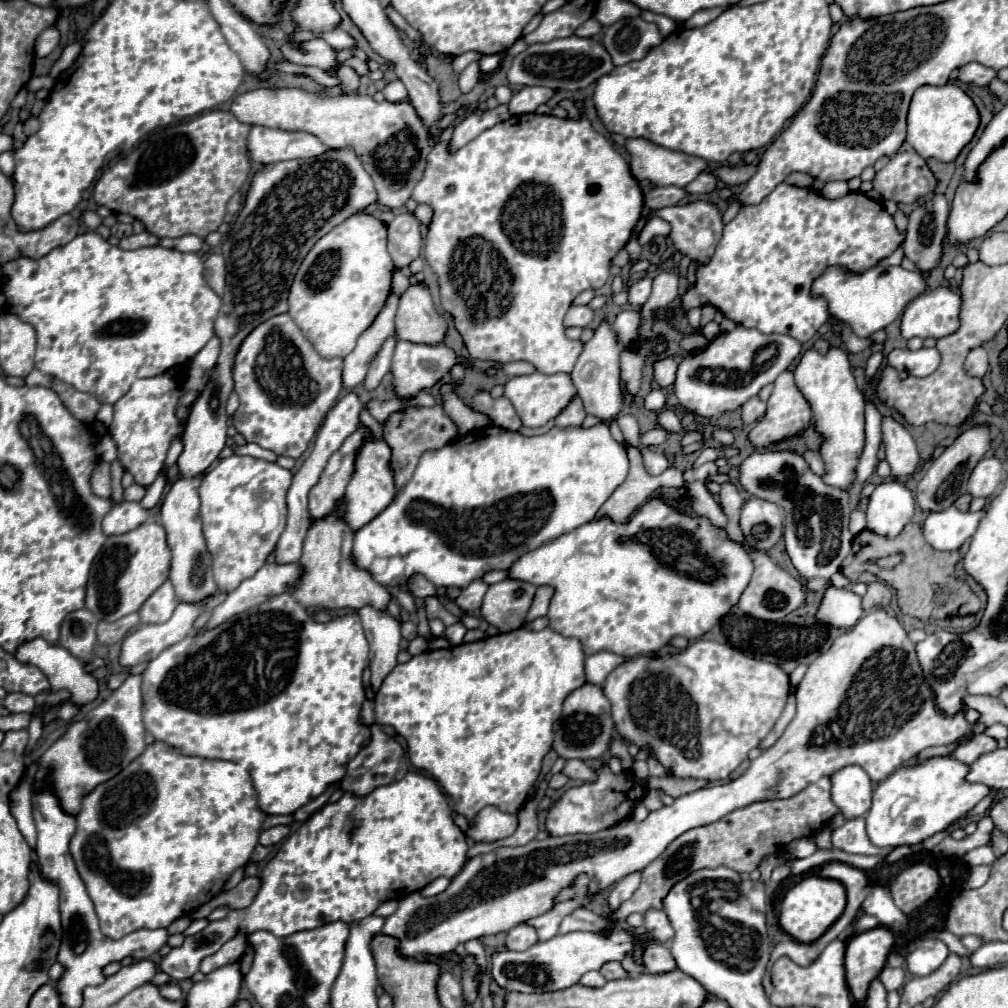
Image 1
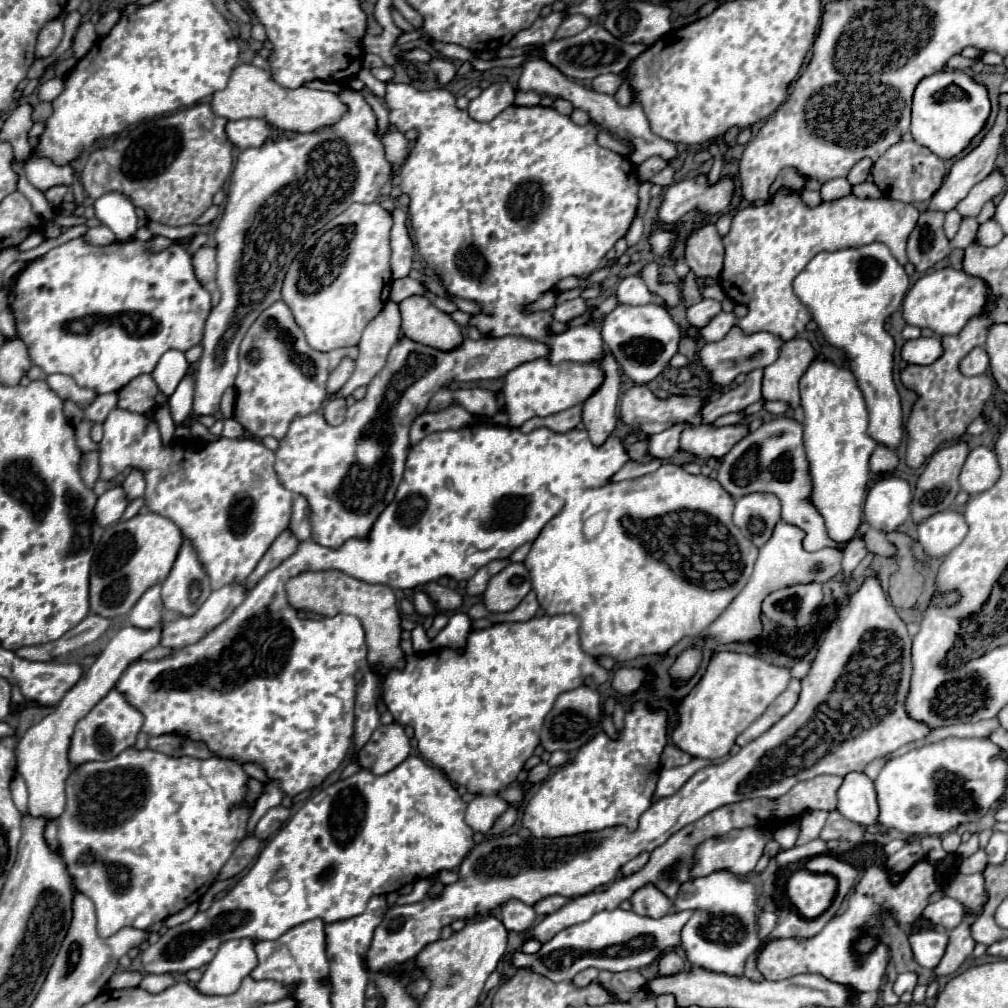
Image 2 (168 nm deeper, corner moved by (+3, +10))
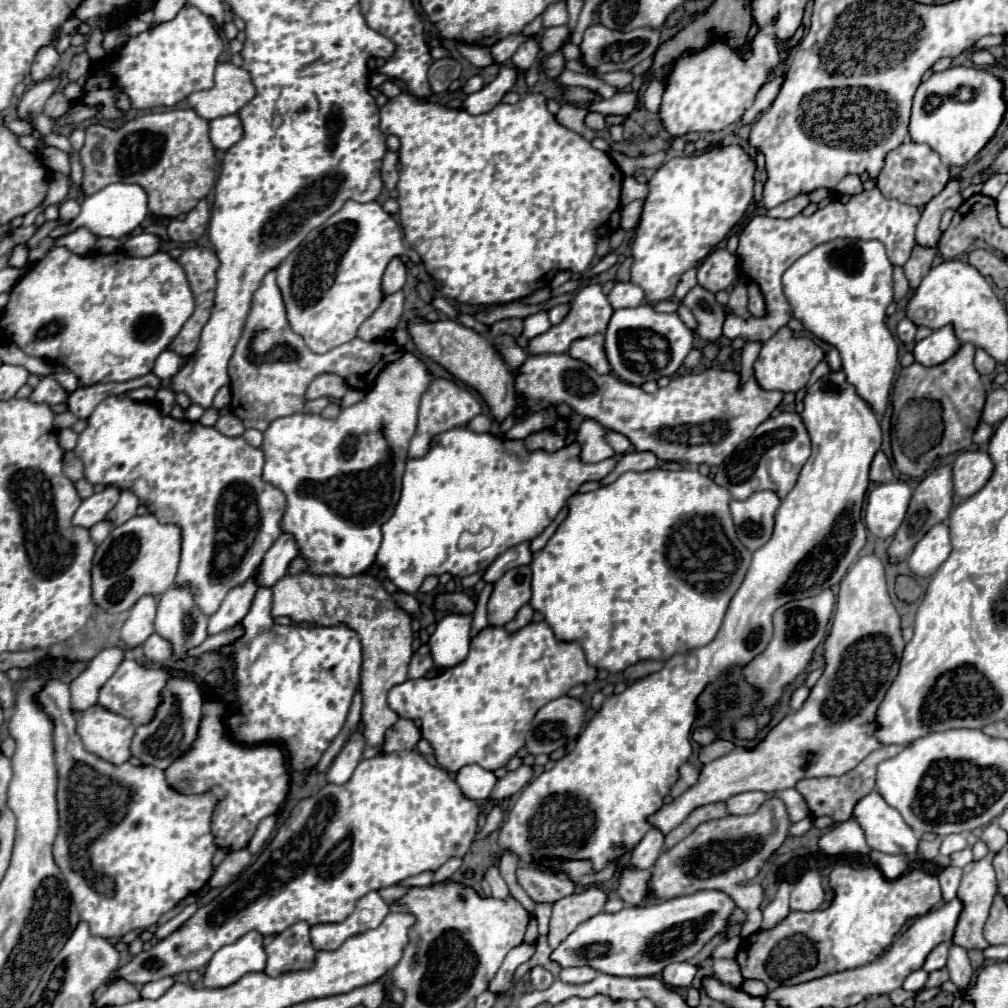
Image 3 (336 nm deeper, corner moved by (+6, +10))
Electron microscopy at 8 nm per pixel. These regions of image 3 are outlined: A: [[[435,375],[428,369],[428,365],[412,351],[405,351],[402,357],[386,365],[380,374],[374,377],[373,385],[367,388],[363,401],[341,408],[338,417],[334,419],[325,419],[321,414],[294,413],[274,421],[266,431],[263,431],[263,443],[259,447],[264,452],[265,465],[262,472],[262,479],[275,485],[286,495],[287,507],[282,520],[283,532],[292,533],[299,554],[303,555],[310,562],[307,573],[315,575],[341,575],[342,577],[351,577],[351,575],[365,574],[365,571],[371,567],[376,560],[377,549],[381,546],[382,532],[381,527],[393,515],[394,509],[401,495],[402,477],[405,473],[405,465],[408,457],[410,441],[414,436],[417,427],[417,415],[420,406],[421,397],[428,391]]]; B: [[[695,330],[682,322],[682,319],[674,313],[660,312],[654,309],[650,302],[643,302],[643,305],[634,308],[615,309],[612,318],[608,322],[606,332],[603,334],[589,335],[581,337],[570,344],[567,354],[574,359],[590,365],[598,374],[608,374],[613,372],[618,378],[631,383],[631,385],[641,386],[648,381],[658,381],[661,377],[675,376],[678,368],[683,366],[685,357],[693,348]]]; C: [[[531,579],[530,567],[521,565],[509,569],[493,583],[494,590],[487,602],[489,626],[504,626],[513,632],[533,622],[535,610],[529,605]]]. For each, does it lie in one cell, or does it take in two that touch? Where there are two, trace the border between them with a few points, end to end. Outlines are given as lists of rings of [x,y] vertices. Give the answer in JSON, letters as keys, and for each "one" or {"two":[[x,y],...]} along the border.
{"A":"one","B":{"two":[[603,334],[602,348],[611,371]]},"C":{"two":[[528,603],[514,615],[502,625]]}}

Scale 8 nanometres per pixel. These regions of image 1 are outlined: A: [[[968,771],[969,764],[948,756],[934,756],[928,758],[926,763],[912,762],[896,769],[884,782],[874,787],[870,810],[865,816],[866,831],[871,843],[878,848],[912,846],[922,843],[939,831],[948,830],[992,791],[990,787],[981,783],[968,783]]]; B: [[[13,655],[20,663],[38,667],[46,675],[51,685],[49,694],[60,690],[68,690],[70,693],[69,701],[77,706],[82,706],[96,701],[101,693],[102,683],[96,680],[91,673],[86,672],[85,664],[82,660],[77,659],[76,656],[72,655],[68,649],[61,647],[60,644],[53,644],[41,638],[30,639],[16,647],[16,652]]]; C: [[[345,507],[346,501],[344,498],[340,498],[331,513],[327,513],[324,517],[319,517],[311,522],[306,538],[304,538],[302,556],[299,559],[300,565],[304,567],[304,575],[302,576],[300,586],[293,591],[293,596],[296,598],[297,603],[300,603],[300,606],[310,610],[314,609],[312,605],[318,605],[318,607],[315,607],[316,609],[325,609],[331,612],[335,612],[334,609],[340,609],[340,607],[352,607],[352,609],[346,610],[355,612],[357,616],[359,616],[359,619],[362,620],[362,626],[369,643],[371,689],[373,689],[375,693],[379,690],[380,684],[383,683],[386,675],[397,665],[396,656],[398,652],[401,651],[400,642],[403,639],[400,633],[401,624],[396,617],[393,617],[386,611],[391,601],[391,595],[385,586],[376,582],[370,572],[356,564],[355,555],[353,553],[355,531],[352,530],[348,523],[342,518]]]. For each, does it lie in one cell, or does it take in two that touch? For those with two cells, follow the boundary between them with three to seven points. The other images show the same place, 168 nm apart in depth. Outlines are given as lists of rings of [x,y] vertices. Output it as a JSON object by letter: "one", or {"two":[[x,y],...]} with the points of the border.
{"A":"one","B":"one","C":{"two":[[386,609],[376,608],[371,604],[364,604],[355,612]]}}

